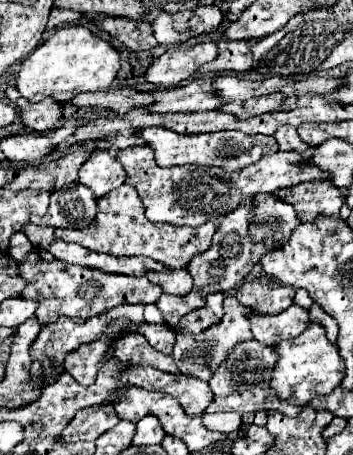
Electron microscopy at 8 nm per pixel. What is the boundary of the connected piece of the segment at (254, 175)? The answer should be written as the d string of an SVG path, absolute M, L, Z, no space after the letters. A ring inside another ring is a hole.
M133 146L119 150L117 160L125 164L125 172L129 180L135 180L133 186L137 186L139 198L145 206L145 216L151 222L173 222L173 224L187 224L187 226L199 226L209 220L217 222L225 216L225 212L231 212L245 196L255 194L271 194L281 188L293 188L299 182L309 180L325 180L327 184L333 184L331 174L323 172L317 164L313 164L313 154L317 146L309 146L307 152L275 152L269 156L263 156L257 164L251 164L237 172L225 172L223 168L197 168L197 166L177 166L177 168L161 168L155 164L153 148L151 146ZM149 152L151 152L151 184L145 180L145 164L149 168Z

